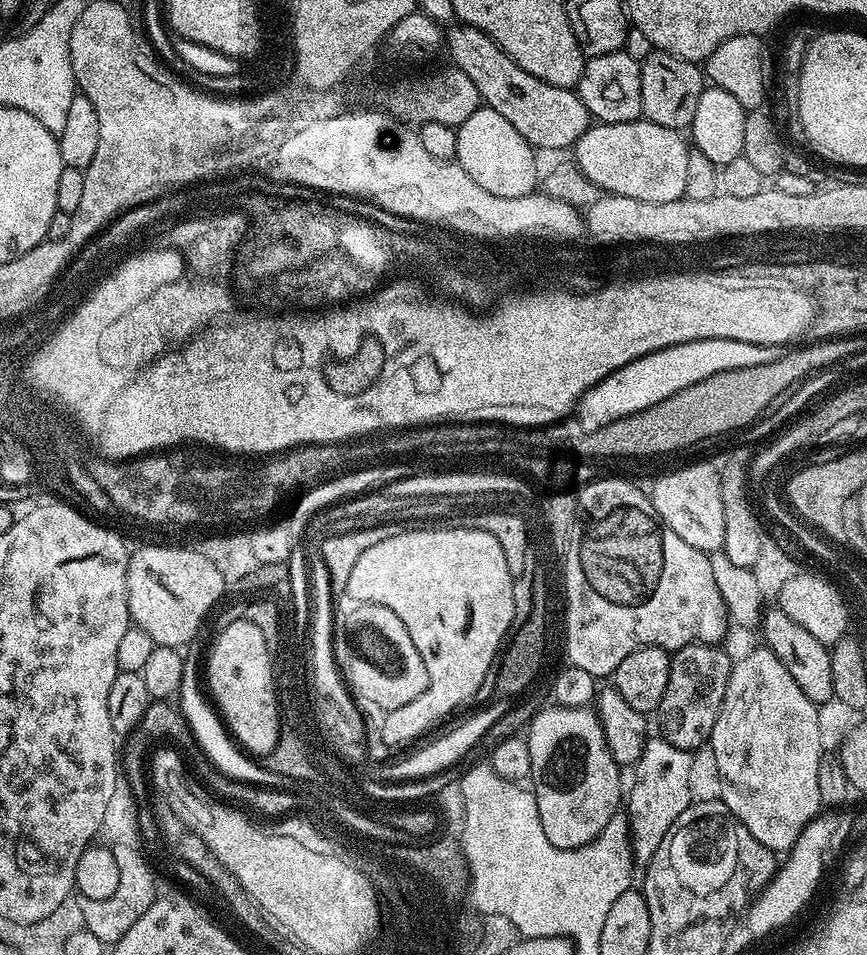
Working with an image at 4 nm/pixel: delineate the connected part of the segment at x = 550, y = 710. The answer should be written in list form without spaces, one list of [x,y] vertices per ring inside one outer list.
[[[544,706],[527,725],[526,739],[530,746],[532,767],[530,788],[536,794],[538,818],[542,818],[542,830],[546,830],[546,838],[550,838],[550,842],[559,848],[586,846],[591,840],[595,840],[598,834],[602,834],[606,822],[610,822],[610,818],[622,804],[622,790],[620,794],[622,768],[614,762],[606,746],[599,716],[591,707]]]

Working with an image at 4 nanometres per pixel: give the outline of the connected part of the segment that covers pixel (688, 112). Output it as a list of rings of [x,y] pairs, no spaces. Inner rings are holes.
[[[653,50],[640,61],[642,74],[642,116],[658,126],[684,130],[694,118],[694,106],[706,87],[706,77],[699,63],[683,60],[674,54]]]

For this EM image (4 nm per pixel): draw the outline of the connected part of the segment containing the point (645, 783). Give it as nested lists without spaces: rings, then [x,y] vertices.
[[[661,736],[649,737],[633,770],[634,780],[626,794],[626,815],[629,836],[632,838],[633,863],[645,868],[658,850],[658,845],[674,820],[691,804],[688,792],[688,775],[693,753],[689,749],[670,746]]]

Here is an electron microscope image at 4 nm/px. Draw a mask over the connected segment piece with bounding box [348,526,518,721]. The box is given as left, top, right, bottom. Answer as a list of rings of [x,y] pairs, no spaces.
[[[425,526],[417,532],[403,532],[394,538],[386,538],[370,546],[370,550],[358,558],[348,580],[356,596],[364,596],[364,600],[380,600],[380,604],[388,604],[388,608],[396,608],[396,612],[404,616],[404,624],[408,624],[420,653],[424,655],[424,664],[428,664],[432,696],[422,706],[416,706],[416,703],[409,706],[408,716],[418,712],[428,714],[433,721],[438,714],[451,717],[452,708],[466,703],[483,686],[484,679],[487,676],[489,679],[498,653],[518,616],[514,610],[512,574],[507,568],[506,556],[498,540],[486,530]]]

